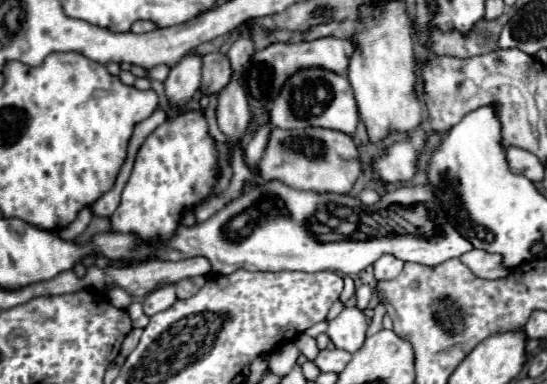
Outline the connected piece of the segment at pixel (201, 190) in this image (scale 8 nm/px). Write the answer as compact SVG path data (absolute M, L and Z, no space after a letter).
M179 112L151 132L137 152L135 168L123 190L121 204L111 216L113 232L133 232L143 240L169 238L185 208L203 202L215 182L217 150L203 112Z

